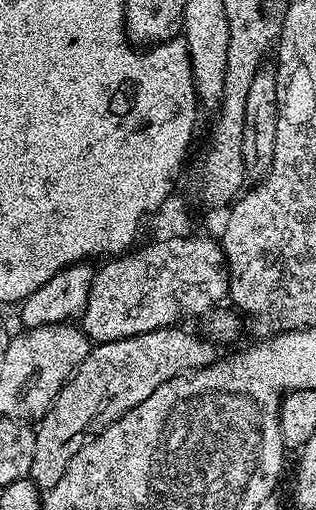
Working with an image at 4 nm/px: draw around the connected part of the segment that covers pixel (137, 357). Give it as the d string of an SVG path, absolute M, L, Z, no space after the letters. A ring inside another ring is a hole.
M172 326L124 340L95 344L81 362L74 383L34 429L33 451L25 479L27 486L37 494L53 490L61 474L65 474L69 462L73 462L73 454L77 454L89 438L105 430L105 426L117 422L117 418L133 410L133 406L141 406L141 402L145 402L157 386L169 382L169 378L177 378L183 372L215 363L216 345L207 340L198 340L183 326Z

